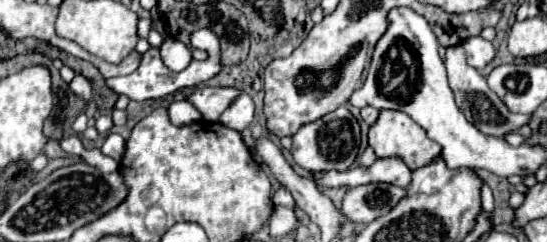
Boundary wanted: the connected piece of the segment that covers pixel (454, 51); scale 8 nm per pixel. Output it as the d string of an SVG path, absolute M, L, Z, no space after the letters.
M457 44L457 46L449 46L447 48L447 54L445 54L445 68L447 68L447 76L449 76L449 86L453 90L453 96L455 96L455 104L461 108L461 112L465 114L465 118L479 130L479 132L485 132L489 136L505 136L507 132L523 126L529 122L529 116L523 116L523 114L511 114L507 110L507 106L497 98L497 94L493 90L489 90L485 78L475 70L471 68L467 62L465 62L465 52L463 52L463 46Z

